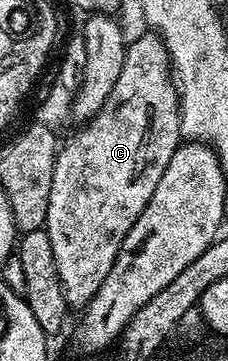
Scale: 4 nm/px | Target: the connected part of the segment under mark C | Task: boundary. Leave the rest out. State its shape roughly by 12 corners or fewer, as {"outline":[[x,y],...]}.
{"outline":[[154,31],[55,154],[45,231],[86,308],[183,138]]}

